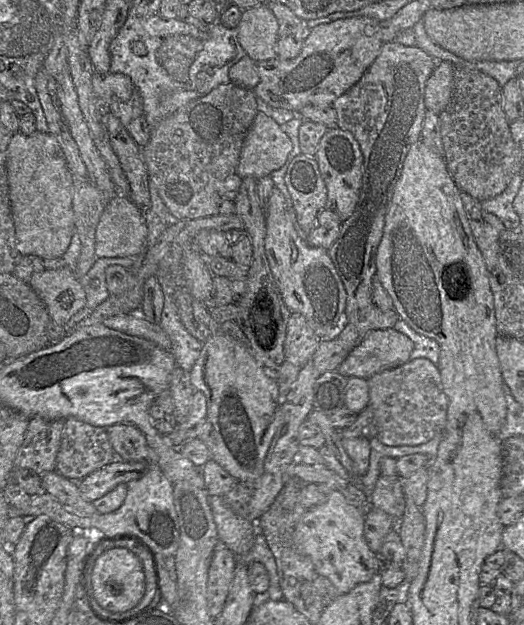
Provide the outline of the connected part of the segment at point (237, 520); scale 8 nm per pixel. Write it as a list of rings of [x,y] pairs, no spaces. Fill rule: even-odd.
[[[221,496],[208,497],[213,519],[217,528],[218,538],[232,553],[236,555],[237,562],[248,566],[250,563],[261,563],[269,576],[269,588],[261,595],[256,595],[256,601],[273,600],[280,601],[283,599],[283,592],[279,585],[279,577],[274,555],[268,547],[264,536],[258,532],[256,523],[250,523],[236,515],[222,500]]]

